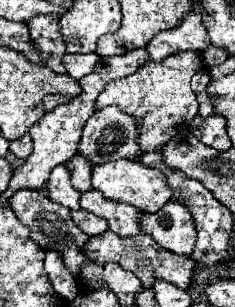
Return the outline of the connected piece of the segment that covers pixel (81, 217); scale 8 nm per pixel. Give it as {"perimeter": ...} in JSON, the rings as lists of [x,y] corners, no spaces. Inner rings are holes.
{"perimeter":[[[85,209],[71,211],[71,217],[73,217],[73,223],[75,223],[85,235],[89,235],[89,237],[107,231],[107,223],[105,223],[101,217],[97,217],[97,215],[93,215],[93,213],[85,211]]]}

